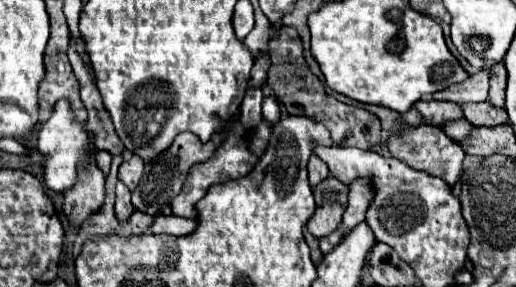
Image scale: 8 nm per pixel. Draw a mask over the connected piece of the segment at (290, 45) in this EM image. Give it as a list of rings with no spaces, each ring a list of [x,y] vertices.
[[[285,26],[281,28],[269,42],[269,56],[271,56],[271,68],[267,76],[267,84],[275,90],[275,96],[281,104],[285,104],[289,114],[295,116],[307,116],[311,120],[317,120],[325,124],[331,132],[333,146],[357,146],[361,150],[373,150],[381,144],[381,122],[375,114],[343,104],[329,96],[321,84],[321,80],[311,72],[309,64],[303,56],[303,44],[295,28]]]

